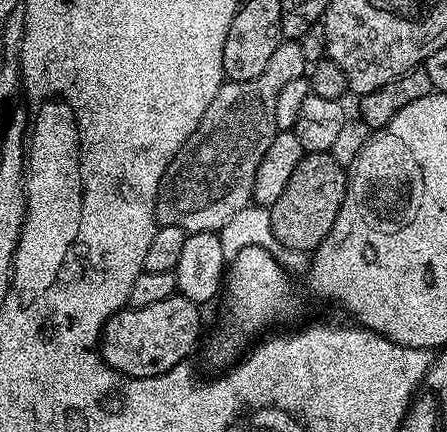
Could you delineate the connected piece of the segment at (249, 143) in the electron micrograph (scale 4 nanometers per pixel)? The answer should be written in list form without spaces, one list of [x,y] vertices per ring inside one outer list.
[[[299,41],[280,42],[277,53],[269,57],[269,65],[256,79],[247,80],[251,87],[247,87],[247,95],[231,95],[231,87],[224,82],[223,88],[209,101],[209,109],[205,109],[205,117],[193,129],[189,136],[189,143],[181,145],[181,149],[173,157],[169,169],[163,175],[163,180],[157,193],[157,205],[155,206],[155,222],[160,227],[177,225],[181,230],[190,232],[214,231],[219,232],[222,227],[229,225],[229,221],[241,209],[245,209],[252,202],[251,194],[257,177],[257,169],[265,157],[265,149],[273,141],[275,132],[275,110],[277,109],[277,97],[289,81],[297,81],[308,74],[309,64],[302,52]]]

